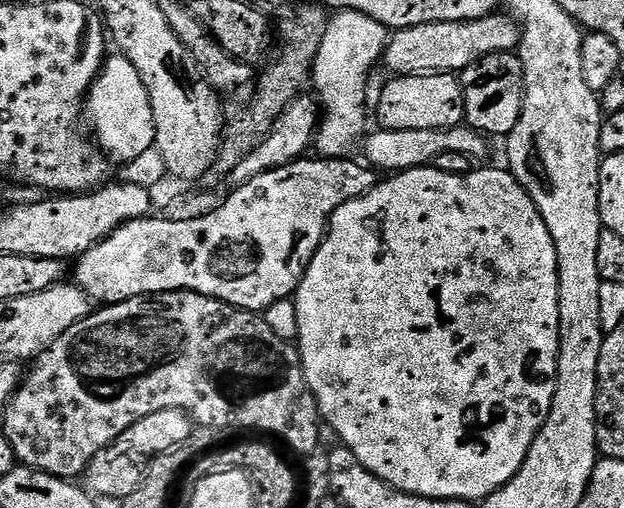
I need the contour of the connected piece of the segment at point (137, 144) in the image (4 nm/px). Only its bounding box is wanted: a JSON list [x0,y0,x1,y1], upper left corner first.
[89,55,155,161]

